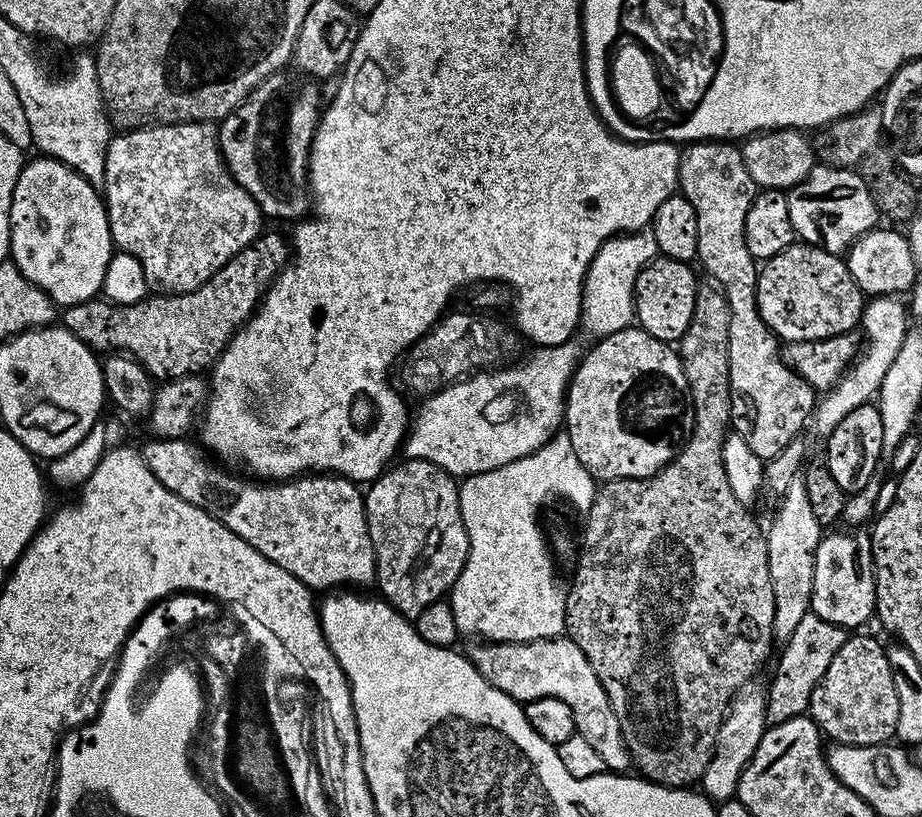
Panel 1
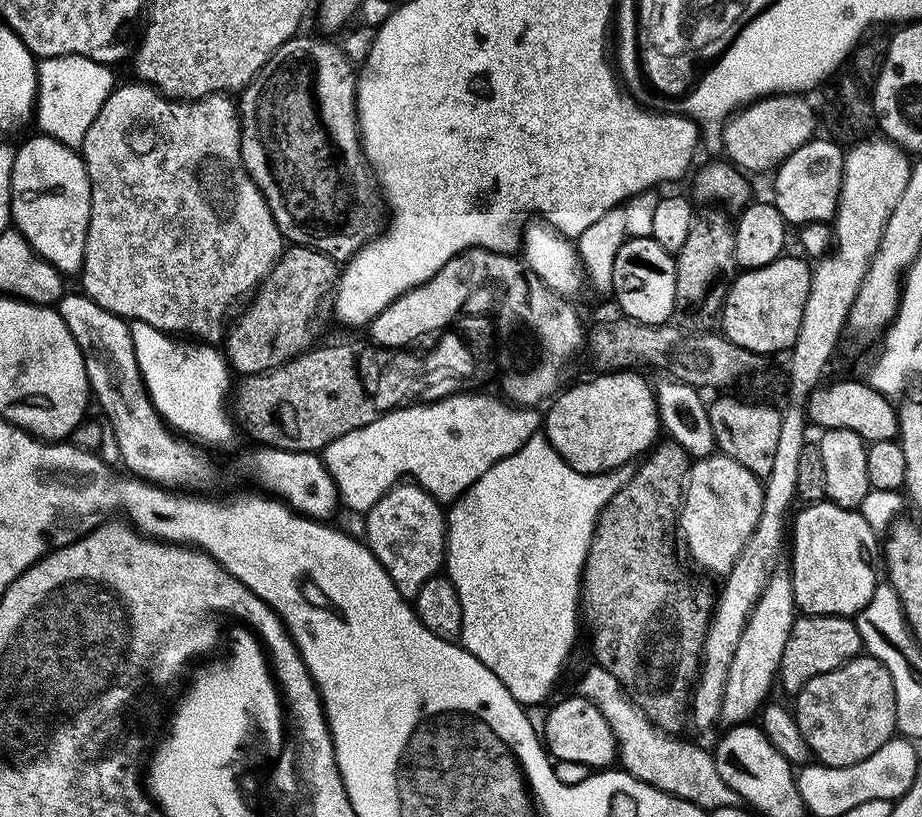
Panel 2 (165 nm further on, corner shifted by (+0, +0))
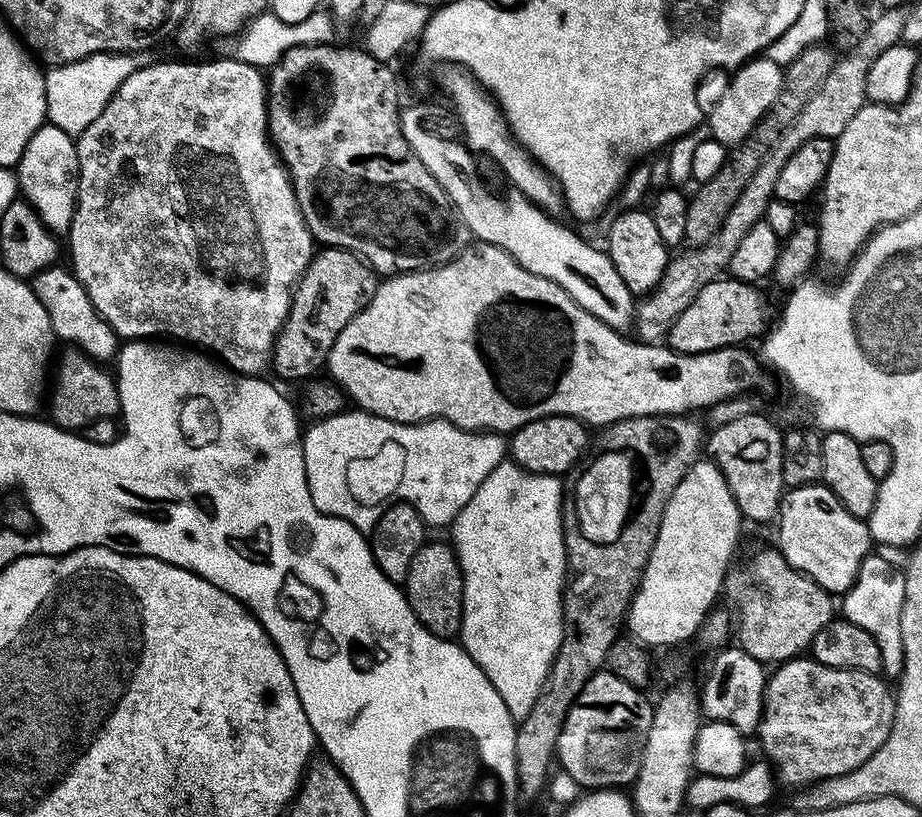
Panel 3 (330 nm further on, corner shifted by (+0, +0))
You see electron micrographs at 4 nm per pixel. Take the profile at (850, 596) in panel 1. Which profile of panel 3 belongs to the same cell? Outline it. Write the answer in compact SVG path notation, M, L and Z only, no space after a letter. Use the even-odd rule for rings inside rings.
M823 483L790 488L780 501L780 544L778 550L802 574L806 574L818 586L833 594L843 594L852 589L858 578L862 562L870 555L874 541L868 525L859 520Z

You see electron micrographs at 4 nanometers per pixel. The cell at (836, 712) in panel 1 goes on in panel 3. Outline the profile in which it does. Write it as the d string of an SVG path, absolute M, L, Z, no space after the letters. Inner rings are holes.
M797 658L795 660L785 660L783 664L775 669L776 672L767 677L764 685L764 710L760 714L760 727L758 729L758 737L760 736L760 744L764 747L763 754L774 765L775 775L778 777L779 783L796 784L792 786L807 786L816 784L820 780L841 776L847 772L852 772L856 768L862 767L865 762L874 754L874 750L878 750L878 746L882 746L886 742L886 738L892 729L894 722L894 714L896 713L896 701L894 692L891 687L887 688L883 684L885 681L879 675L871 672L862 672L859 668L854 670L842 670L841 668L831 668L830 666L822 666L822 662L811 658Z

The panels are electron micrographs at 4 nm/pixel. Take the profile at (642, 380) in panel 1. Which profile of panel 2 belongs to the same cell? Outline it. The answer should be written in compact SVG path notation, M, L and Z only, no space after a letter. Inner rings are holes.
M608 370L596 374L600 376L593 380L584 380L576 385L573 383L547 405L548 413L545 411L542 416L542 435L567 464L574 466L574 470L591 476L599 472L613 472L624 464L639 461L657 443L656 435L661 435L662 427L656 393L651 383L647 384L638 373L632 371Z

